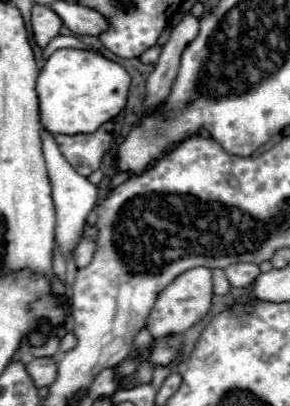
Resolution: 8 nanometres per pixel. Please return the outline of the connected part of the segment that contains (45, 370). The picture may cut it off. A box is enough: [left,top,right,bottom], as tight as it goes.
[25,358,57,388]

